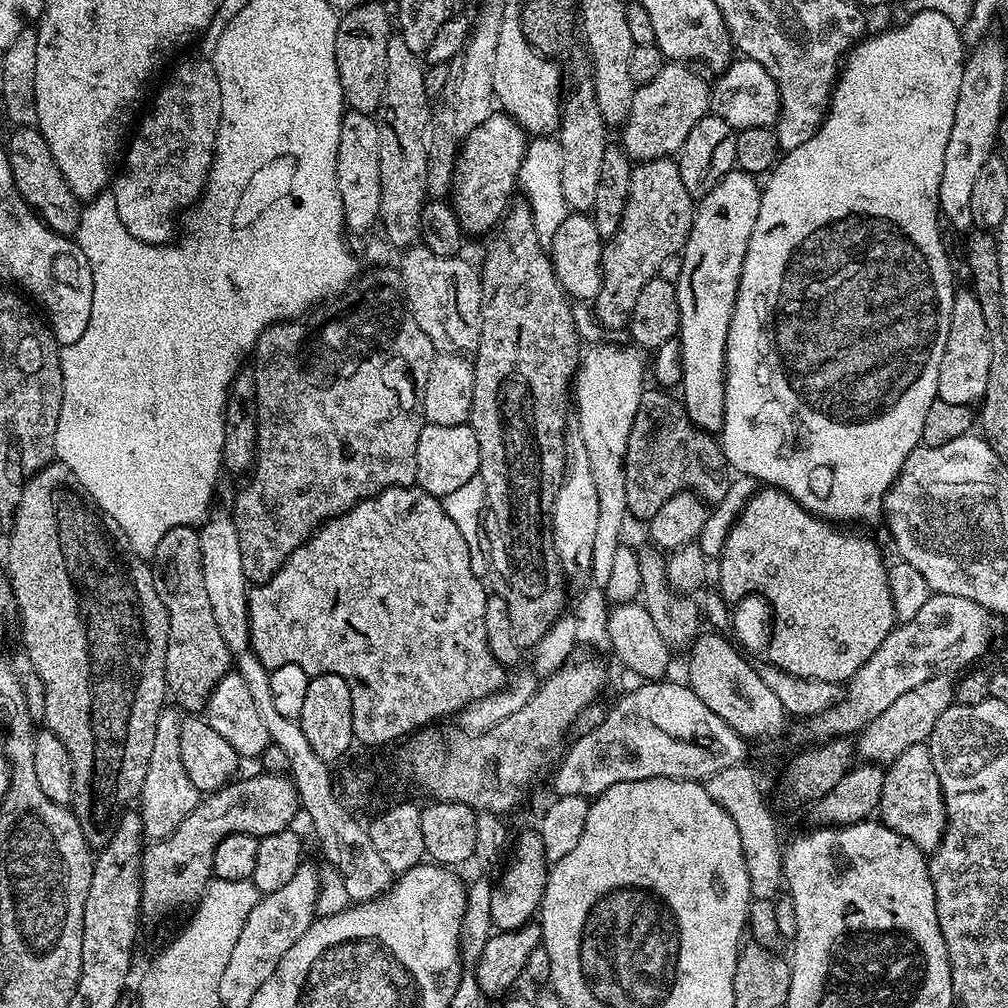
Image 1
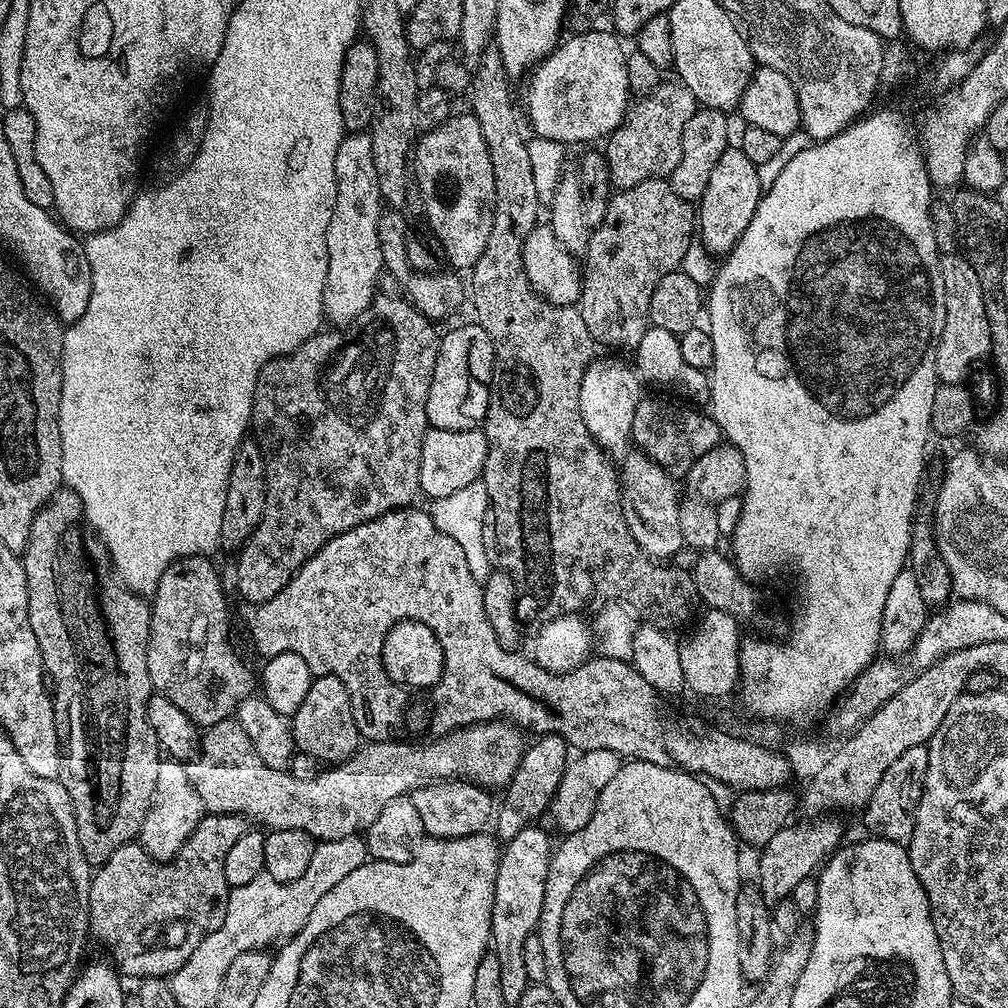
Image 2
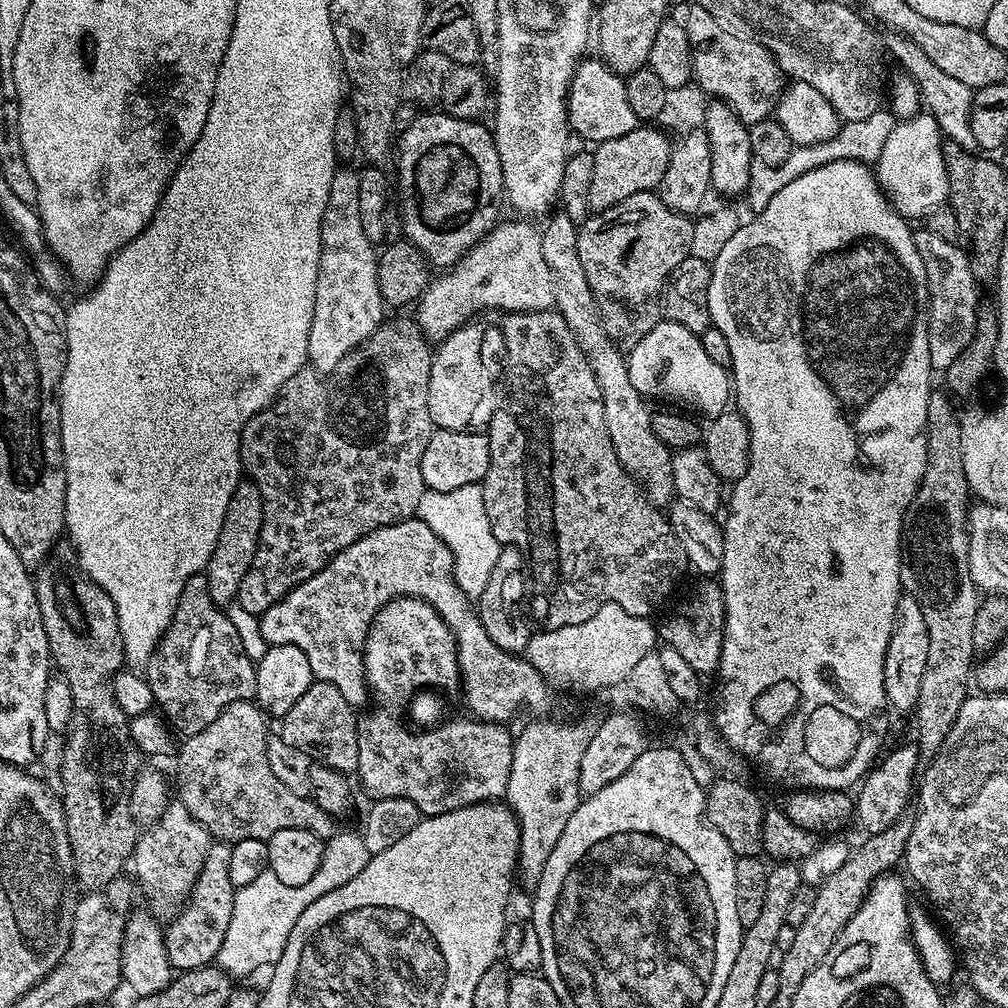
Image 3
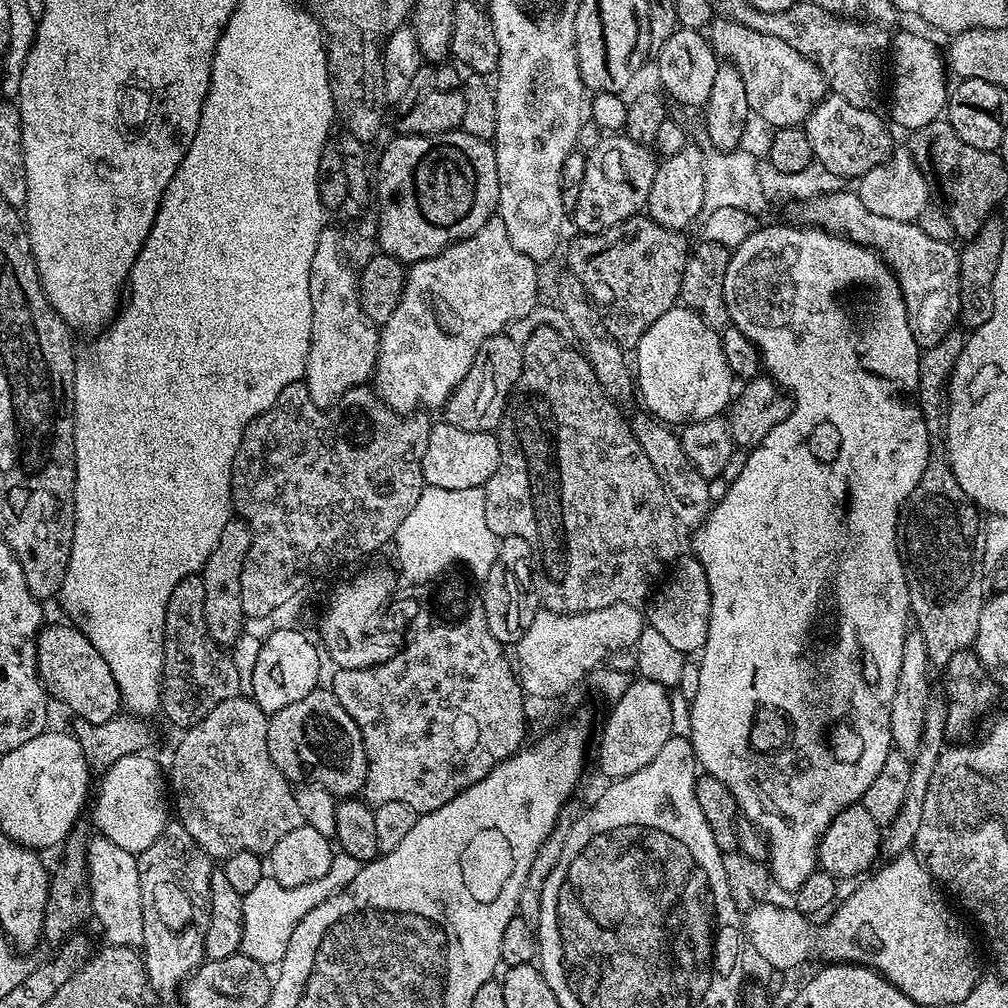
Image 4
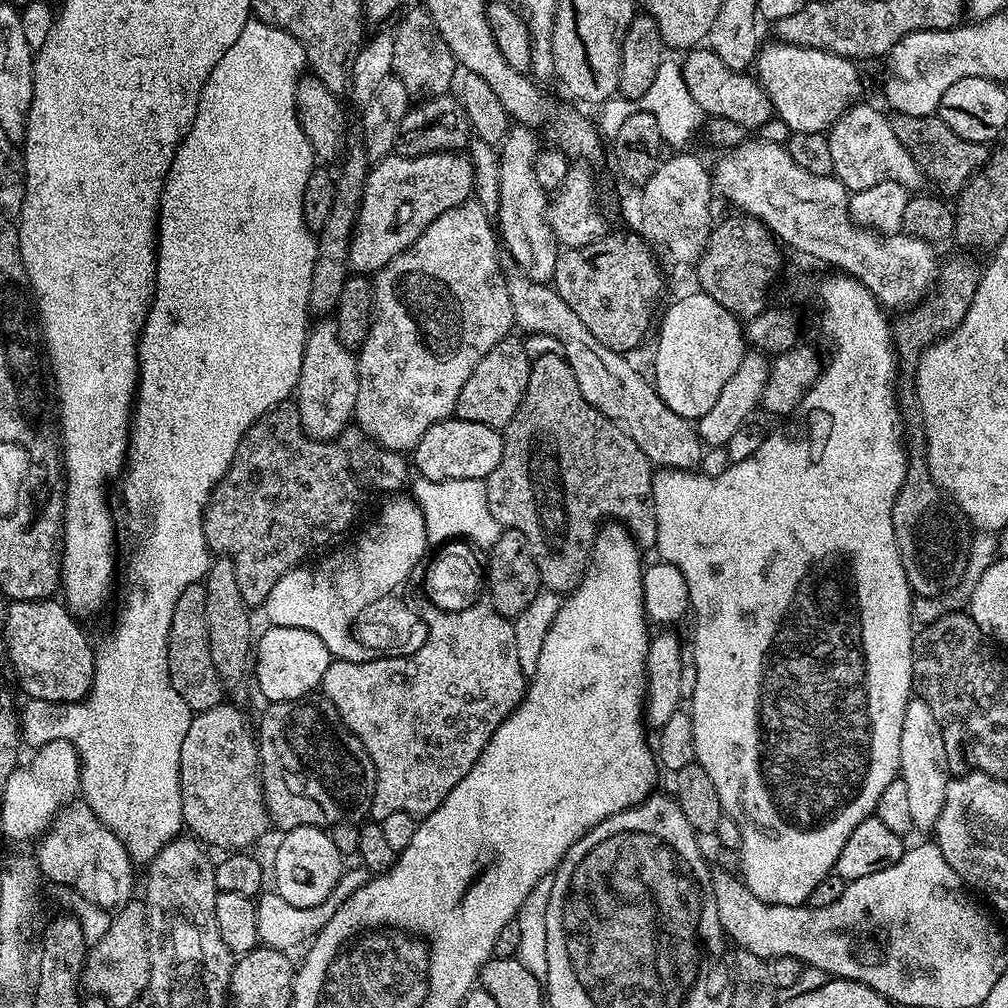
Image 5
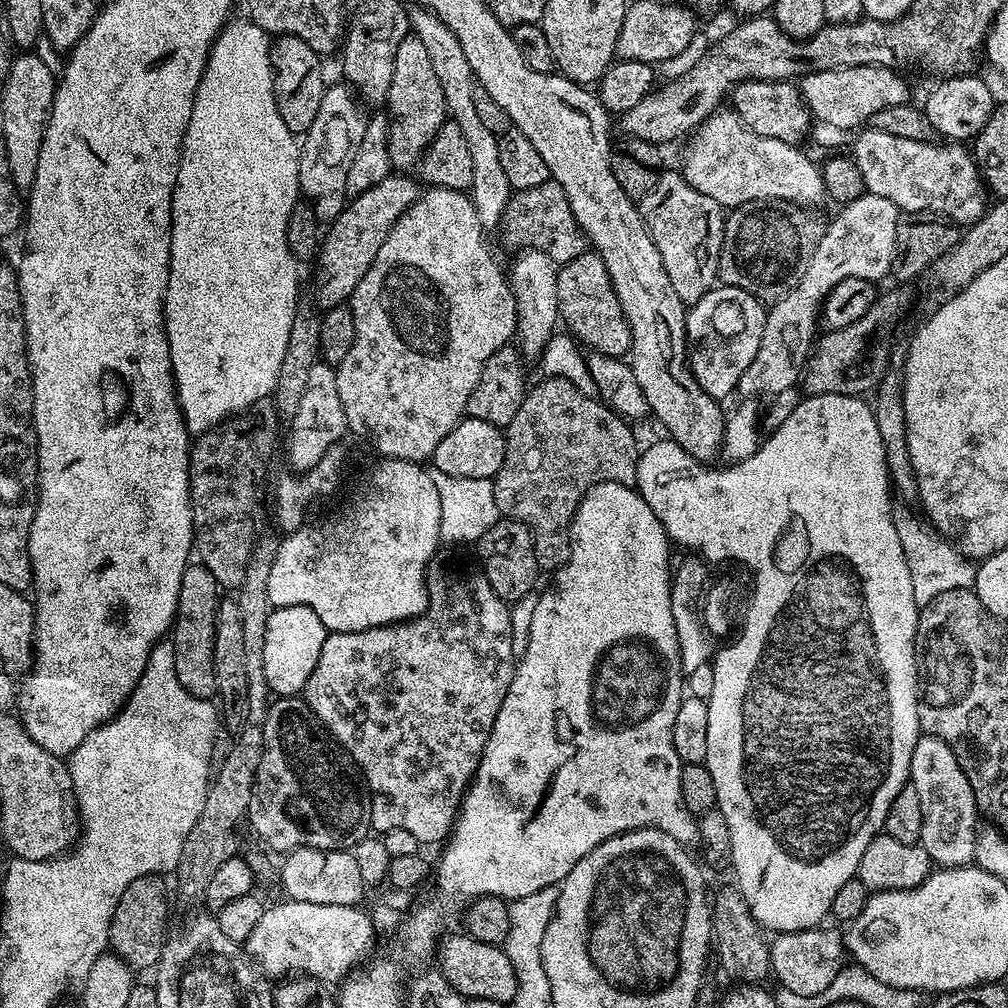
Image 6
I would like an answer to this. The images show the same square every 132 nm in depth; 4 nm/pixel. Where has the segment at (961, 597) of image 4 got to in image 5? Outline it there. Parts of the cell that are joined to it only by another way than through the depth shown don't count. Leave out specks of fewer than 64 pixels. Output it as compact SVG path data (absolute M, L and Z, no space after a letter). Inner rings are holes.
M952 260L941 267L934 291L923 302L915 305L900 321L892 324L892 345L896 347L898 375L896 377L896 404L900 408L900 419L904 426L908 465L902 490L894 498L892 521L894 538L906 570L908 586L916 596L937 598L951 593L960 585L968 565L972 549L974 529L962 510L944 495L928 469L928 447L924 441L924 423L916 389L918 362L931 344L949 336L966 318L966 310L974 302L974 294L980 285L981 265L972 260Z

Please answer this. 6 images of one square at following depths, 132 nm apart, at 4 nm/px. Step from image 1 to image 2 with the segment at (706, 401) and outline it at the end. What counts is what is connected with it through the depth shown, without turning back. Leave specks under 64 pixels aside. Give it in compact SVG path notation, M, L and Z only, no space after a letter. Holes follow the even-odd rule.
M729 146L714 165L706 194L698 201L698 239L706 252L716 258L731 252L746 226L750 226L750 218L754 218L754 210L758 210L761 195L757 165L742 154L739 146Z

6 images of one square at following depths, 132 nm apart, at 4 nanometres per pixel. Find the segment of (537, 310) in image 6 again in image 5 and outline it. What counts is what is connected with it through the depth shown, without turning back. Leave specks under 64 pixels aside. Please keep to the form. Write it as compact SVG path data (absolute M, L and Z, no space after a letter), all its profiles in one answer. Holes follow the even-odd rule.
M528 126L513 127L499 149L498 234L502 239L503 251L512 256L514 262L518 262L521 270L536 283L547 285L554 274L558 245L548 221L549 193L545 192L542 186L538 186L538 178L534 176L534 162L536 155L542 151L542 144L536 141L532 132L535 131Z

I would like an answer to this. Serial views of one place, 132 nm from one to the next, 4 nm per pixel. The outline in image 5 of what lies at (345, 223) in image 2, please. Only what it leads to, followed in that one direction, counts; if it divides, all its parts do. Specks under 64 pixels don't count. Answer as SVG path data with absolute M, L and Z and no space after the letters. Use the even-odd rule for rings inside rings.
M320 318L316 321L311 325L302 354L302 374L296 383L294 403L306 435L313 440L332 440L349 427L356 414L358 356L338 338L335 319Z

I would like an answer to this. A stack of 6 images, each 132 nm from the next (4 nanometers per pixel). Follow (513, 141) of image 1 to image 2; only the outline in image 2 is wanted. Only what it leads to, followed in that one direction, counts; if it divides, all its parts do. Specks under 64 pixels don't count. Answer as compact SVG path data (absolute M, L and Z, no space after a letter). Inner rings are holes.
M471 114L464 116L449 115L446 122L437 128L423 133L414 144L414 188L420 191L420 200L424 203L426 227L442 242L445 261L453 269L471 270L478 258L482 258L482 250L486 250L486 242L492 229L492 211L496 209L496 191L494 190L494 166L490 166L490 150L486 150L486 138L482 138L482 126Z

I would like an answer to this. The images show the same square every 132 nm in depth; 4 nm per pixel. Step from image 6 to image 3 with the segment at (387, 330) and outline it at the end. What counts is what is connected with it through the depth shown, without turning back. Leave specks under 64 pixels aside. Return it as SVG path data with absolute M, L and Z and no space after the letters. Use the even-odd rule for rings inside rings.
M515 218L497 223L491 228L477 244L466 253L457 264L441 271L429 283L428 289L420 297L415 305L414 319L429 341L439 342L445 340L452 332L469 323L472 316L483 313L487 308L499 309L501 313L511 314L514 312L546 312L555 305L554 278L550 274L550 266L546 266L546 257L542 254L541 229L535 228L535 223L524 218Z

